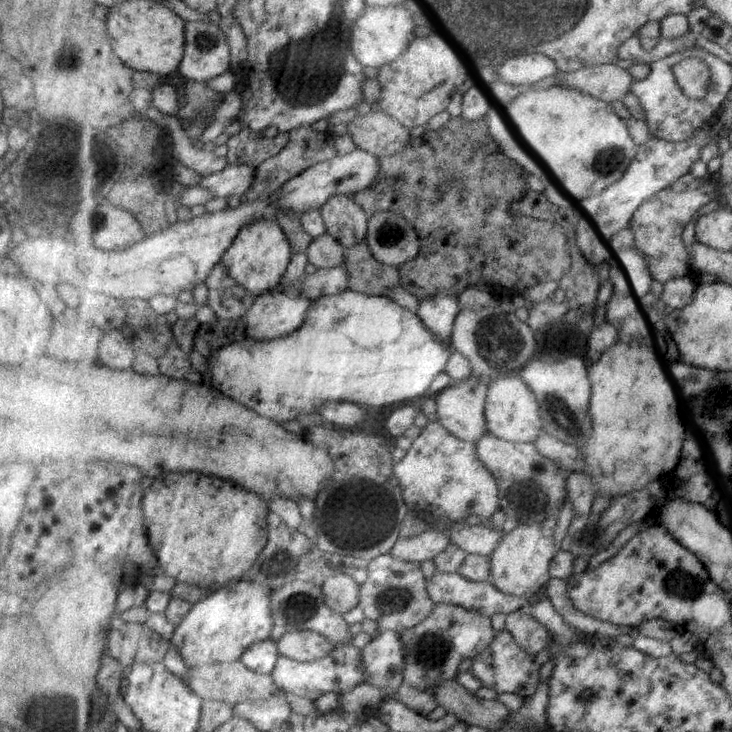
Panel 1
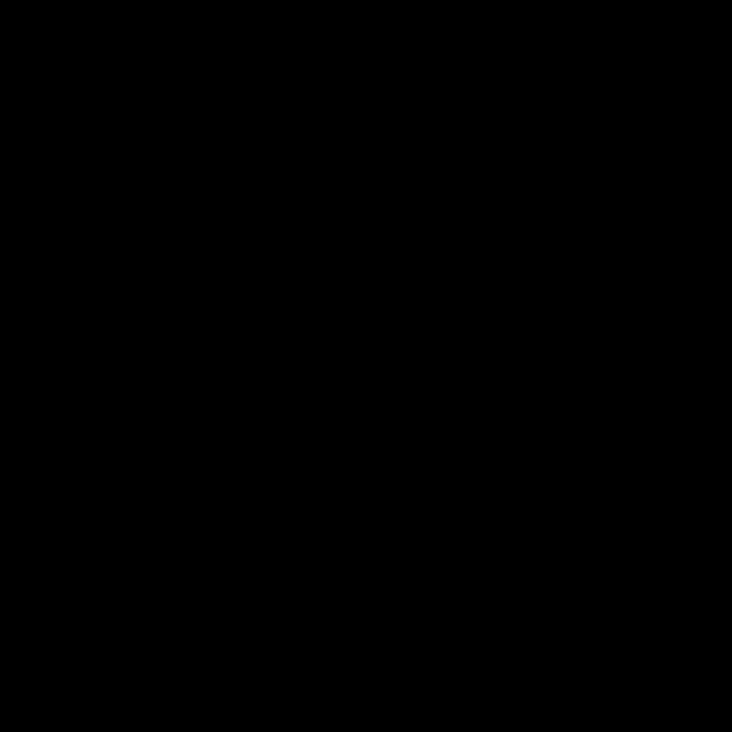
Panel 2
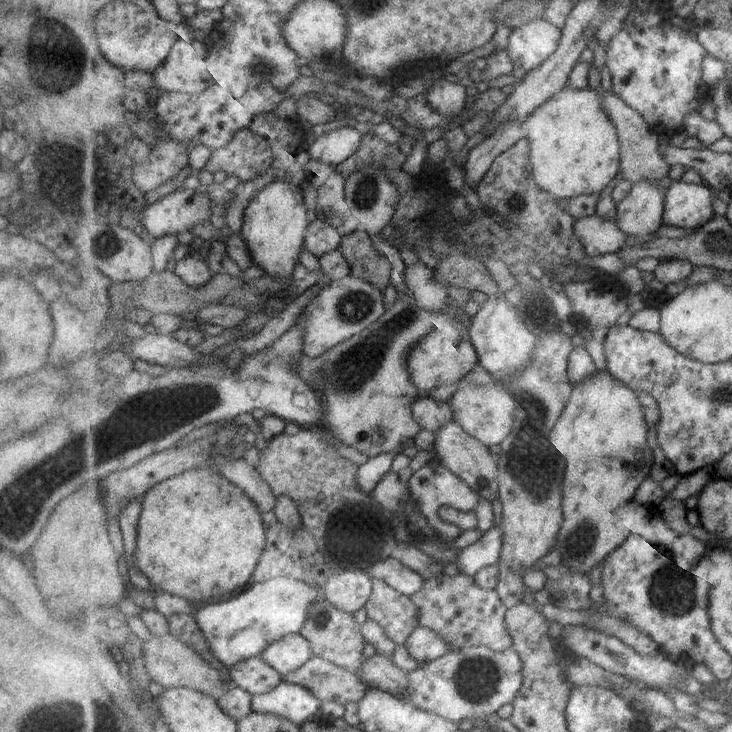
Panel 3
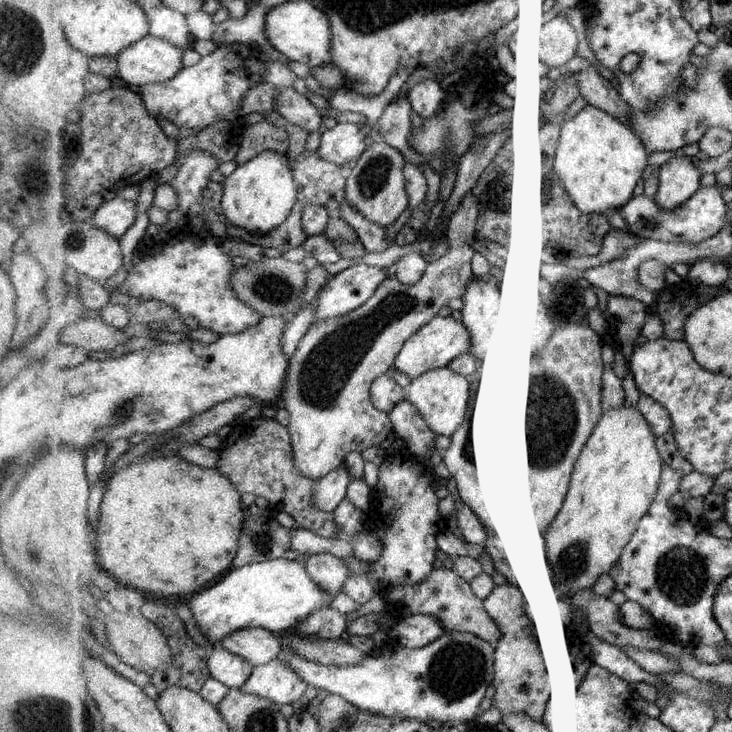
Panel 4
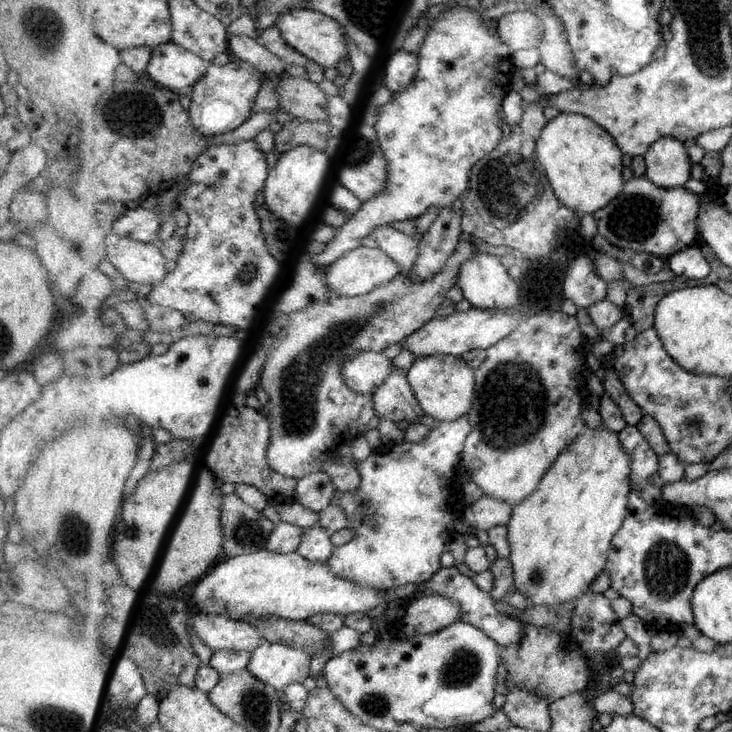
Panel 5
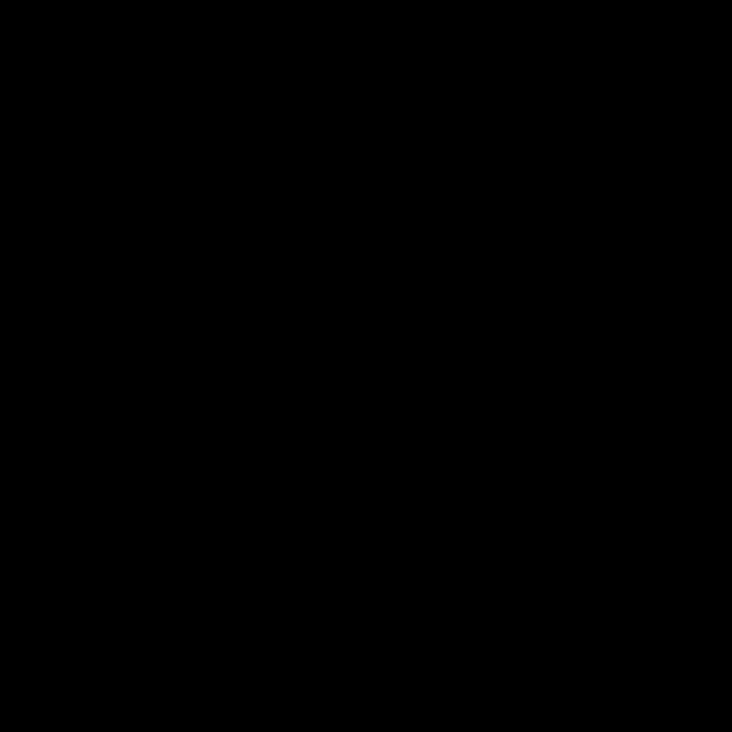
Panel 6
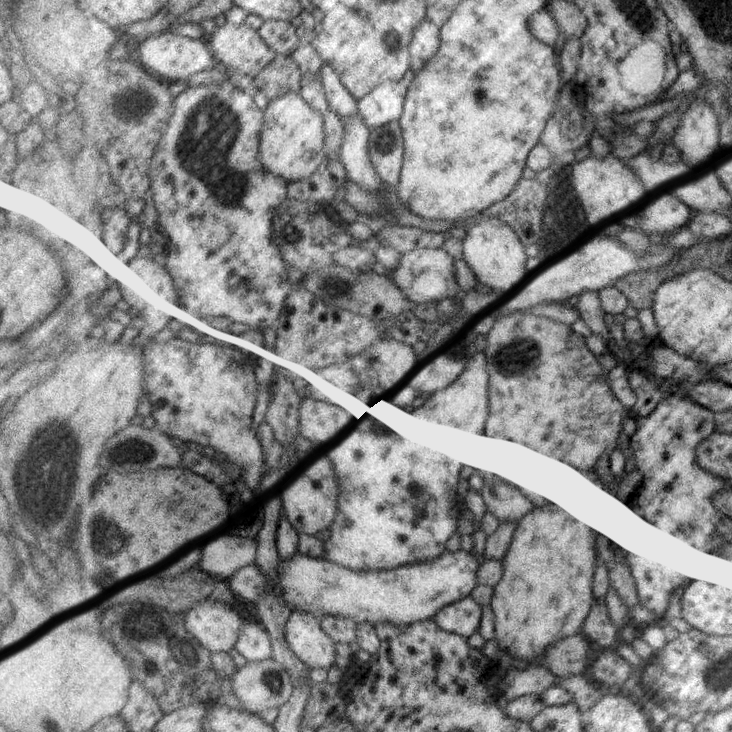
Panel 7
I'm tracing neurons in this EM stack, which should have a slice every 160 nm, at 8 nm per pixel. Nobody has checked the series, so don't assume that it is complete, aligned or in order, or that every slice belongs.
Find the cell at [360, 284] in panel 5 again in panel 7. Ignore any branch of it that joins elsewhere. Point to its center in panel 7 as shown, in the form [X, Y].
[427, 276]

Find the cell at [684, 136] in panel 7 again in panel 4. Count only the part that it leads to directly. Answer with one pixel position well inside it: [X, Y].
[680, 178]

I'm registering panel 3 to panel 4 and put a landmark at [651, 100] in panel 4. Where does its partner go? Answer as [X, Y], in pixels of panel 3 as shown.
[637, 91]

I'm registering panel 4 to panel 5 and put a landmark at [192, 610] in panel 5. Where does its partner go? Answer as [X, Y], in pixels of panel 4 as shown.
[201, 617]

